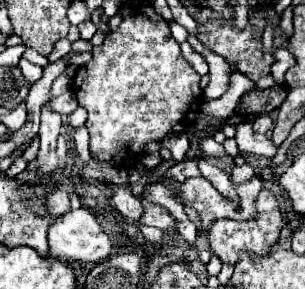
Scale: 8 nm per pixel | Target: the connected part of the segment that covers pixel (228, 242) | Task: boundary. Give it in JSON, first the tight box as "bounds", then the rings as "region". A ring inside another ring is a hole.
{"bounds":[206,190,282,264],"region":[[[262,190],[258,194],[258,218],[256,220],[248,220],[248,222],[234,222],[234,220],[216,220],[214,226],[206,232],[208,242],[212,246],[212,252],[228,264],[236,264],[238,262],[238,252],[240,250],[250,250],[254,254],[270,254],[270,248],[276,244],[278,234],[282,230],[282,214],[278,210],[278,202],[274,198],[274,194],[270,190]]]}

